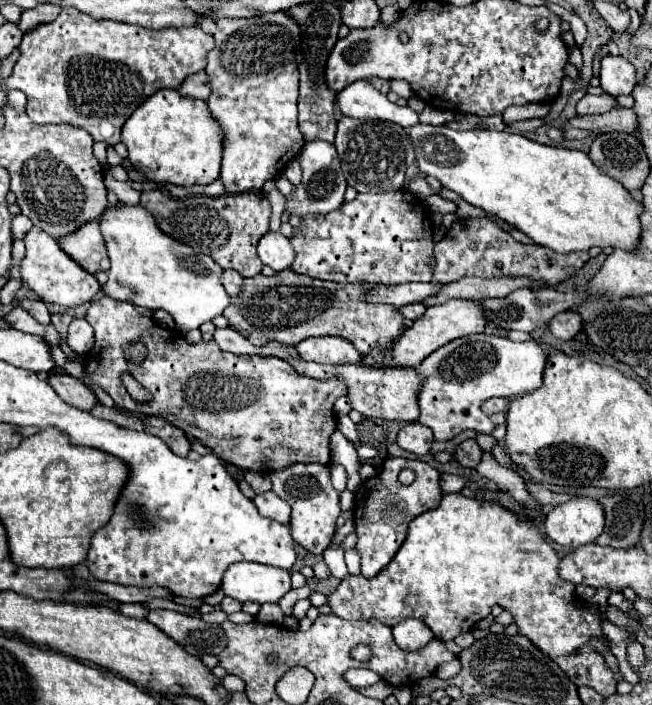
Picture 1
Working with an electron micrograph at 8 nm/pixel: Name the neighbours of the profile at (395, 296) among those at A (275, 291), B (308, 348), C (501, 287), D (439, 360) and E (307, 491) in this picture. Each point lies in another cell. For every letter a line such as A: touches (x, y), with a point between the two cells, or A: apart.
A: touches (379, 302)
B: apart
C: touches (434, 295)
D: apart
E: apart

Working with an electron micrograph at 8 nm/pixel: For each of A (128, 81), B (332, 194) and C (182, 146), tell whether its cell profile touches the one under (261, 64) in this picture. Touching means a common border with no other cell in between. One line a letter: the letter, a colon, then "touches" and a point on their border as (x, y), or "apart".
A: touches (209, 51)
B: touches (300, 150)
C: touches (221, 134)

